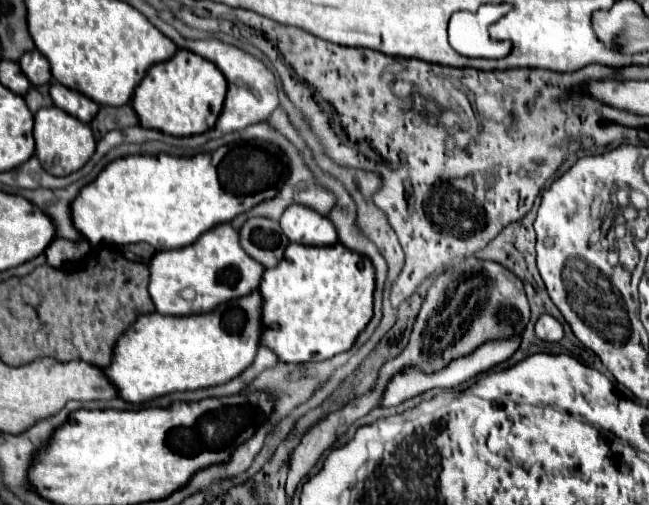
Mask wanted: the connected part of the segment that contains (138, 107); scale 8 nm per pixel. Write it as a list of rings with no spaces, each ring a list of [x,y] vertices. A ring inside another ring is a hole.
[[[180,49],[172,59],[148,69],[148,75],[134,91],[132,107],[144,129],[156,129],[174,137],[188,137],[204,133],[216,125],[224,95],[226,79],[222,71],[214,63]]]

